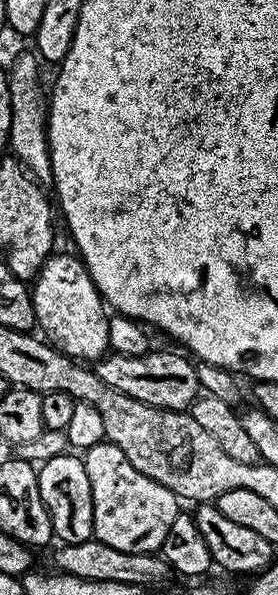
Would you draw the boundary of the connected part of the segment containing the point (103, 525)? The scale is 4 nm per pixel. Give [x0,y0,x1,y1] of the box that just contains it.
[82,442,181,555]

